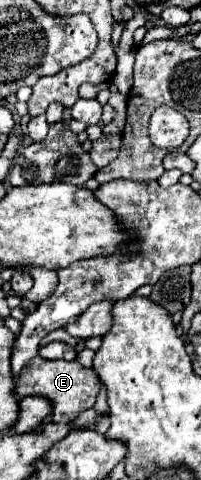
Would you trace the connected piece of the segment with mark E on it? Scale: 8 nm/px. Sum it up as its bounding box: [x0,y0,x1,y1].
[16,356,100,424]

